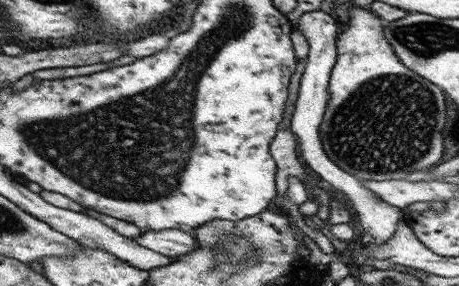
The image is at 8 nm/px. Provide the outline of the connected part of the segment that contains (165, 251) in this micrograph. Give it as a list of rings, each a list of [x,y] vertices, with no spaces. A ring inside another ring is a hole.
[[[177,229],[165,230],[148,230],[140,232],[137,238],[133,240],[153,252],[158,252],[163,256],[179,256],[179,254],[189,254],[197,250],[200,245],[199,241],[190,234]]]

